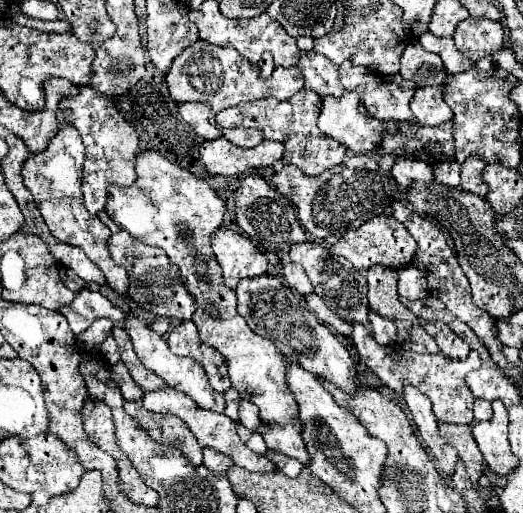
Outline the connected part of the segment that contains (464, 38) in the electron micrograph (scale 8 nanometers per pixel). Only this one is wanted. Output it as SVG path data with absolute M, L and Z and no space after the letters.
M468 18L458 24L454 34L456 48L470 62L492 56L504 46L504 28L496 20L488 18Z

